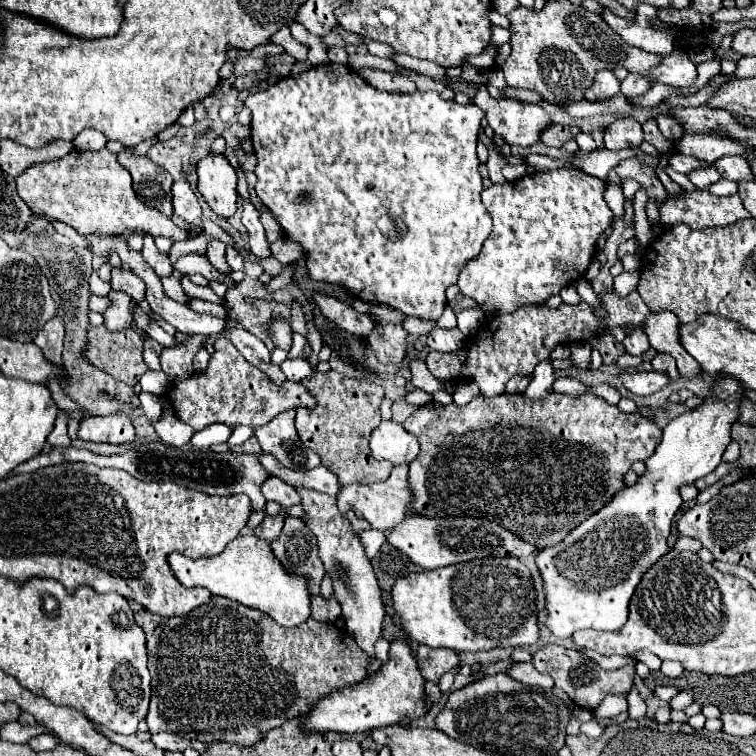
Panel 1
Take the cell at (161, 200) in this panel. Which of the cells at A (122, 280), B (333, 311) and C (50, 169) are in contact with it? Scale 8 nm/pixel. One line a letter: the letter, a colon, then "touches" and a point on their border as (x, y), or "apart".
A: apart
B: apart
C: touches (142, 202)

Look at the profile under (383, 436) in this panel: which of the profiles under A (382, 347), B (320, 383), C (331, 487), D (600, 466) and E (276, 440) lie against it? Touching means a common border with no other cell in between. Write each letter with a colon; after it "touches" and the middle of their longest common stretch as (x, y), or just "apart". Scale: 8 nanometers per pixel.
A: apart
B: touches (370, 450)
C: apart
D: touches (417, 441)
E: apart

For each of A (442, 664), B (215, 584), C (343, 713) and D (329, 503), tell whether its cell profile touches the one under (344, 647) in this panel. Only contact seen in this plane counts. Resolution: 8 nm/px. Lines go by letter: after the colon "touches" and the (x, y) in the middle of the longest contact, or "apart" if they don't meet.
A: apart
B: touches (261, 612)
C: touches (332, 692)
D: touches (360, 647)

